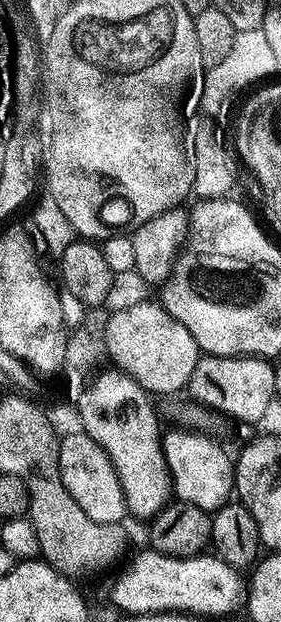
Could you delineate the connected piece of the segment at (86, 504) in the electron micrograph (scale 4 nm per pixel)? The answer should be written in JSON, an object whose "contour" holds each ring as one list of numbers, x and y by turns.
{"contour":[[76,430,70,436,62,435,59,446,59,470,63,474,63,486,67,486,67,494,79,502,83,514,95,522,120,524,126,519,123,488,111,466,111,460,103,450,83,430]]}

